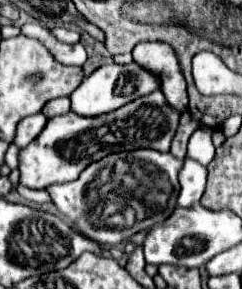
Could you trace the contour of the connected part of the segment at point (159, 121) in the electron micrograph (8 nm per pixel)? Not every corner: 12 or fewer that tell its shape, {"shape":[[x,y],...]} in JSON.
{"shape":[[163,91],[97,117],[51,117],[21,149],[21,185],[65,183],[111,153],[167,153]]}

